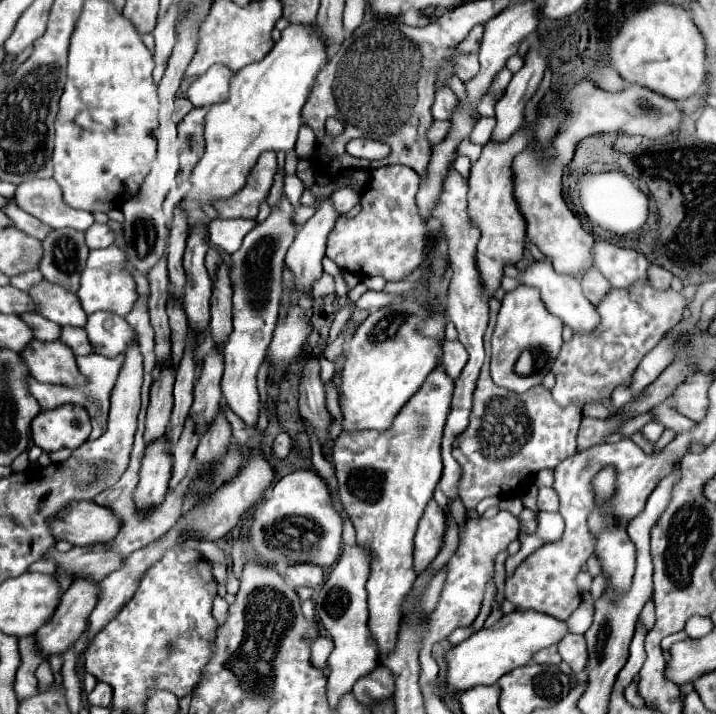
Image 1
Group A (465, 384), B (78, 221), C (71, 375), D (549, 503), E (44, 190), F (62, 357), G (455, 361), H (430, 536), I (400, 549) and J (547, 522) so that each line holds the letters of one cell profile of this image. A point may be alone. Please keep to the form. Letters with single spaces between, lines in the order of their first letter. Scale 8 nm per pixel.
A
B E
C F
D
G
H
I
J

